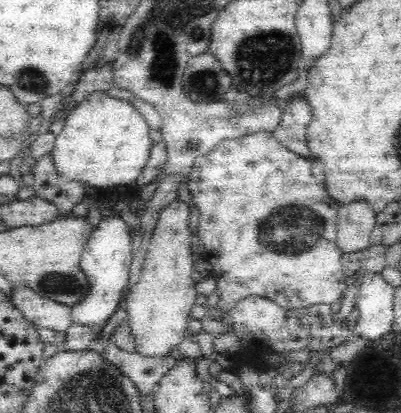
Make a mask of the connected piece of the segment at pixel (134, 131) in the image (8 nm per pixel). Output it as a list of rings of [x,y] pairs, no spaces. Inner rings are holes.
[[[96,91],[81,101],[65,117],[62,131],[56,135],[53,149],[49,152],[58,176],[66,182],[80,182],[84,188],[96,189],[127,186],[136,182],[148,163],[152,140],[149,125],[131,102],[109,96],[107,92]]]

